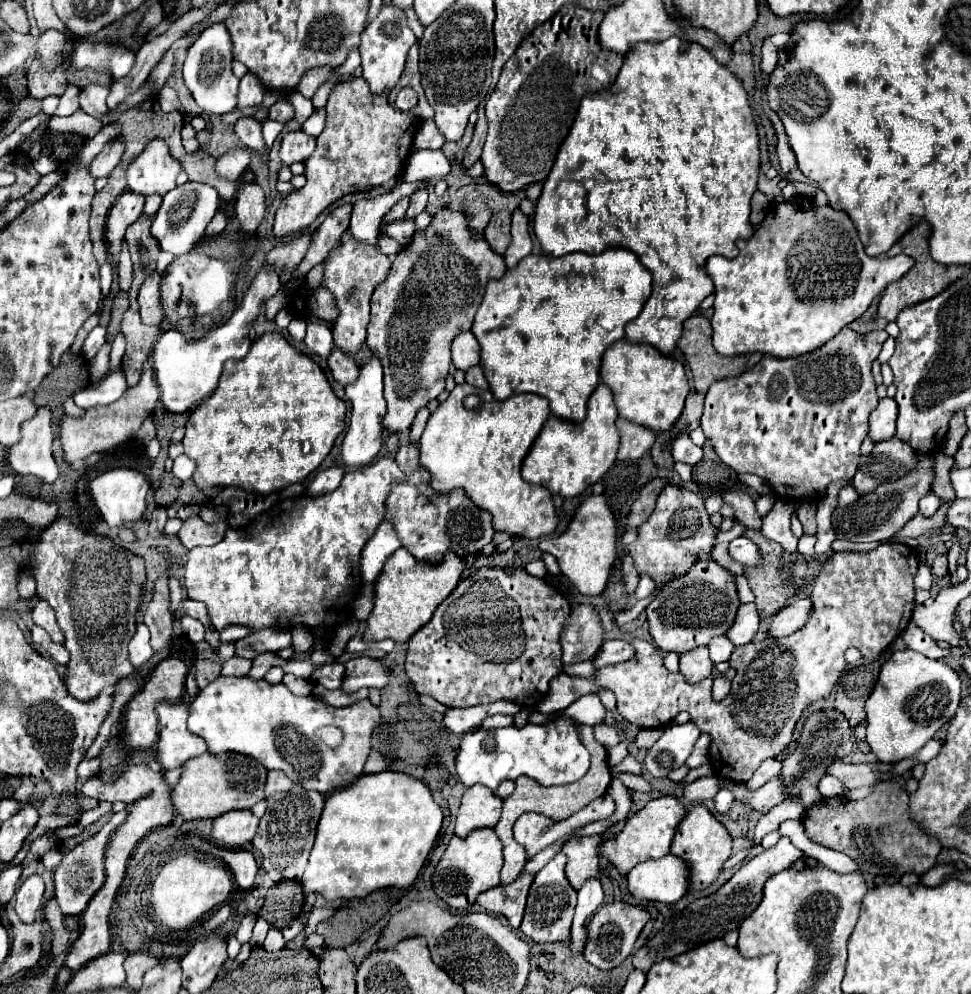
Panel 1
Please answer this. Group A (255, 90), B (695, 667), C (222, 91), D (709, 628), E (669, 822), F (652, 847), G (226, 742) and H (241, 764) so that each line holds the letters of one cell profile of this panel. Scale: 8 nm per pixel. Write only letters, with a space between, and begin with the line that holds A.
A
B
C
D
E F
G
H

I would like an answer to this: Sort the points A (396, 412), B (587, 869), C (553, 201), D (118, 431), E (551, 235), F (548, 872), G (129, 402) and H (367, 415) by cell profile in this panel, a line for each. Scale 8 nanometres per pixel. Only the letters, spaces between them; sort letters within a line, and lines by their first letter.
A
B
C E
D G
F
H

